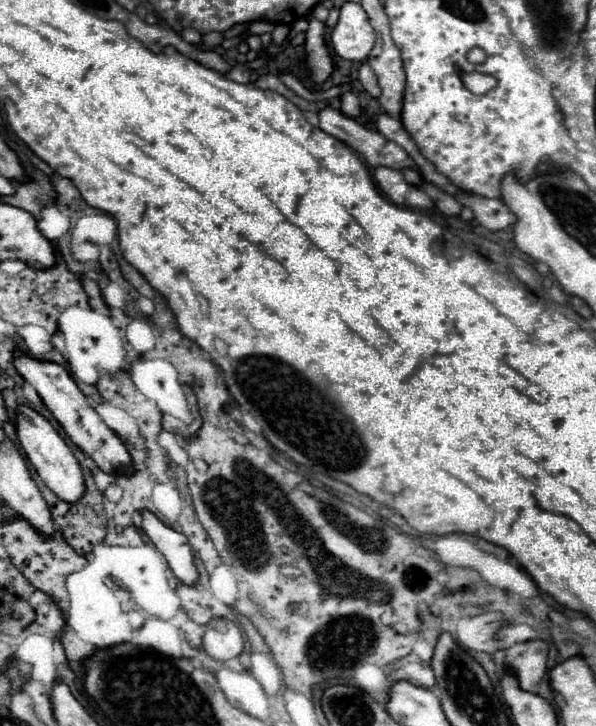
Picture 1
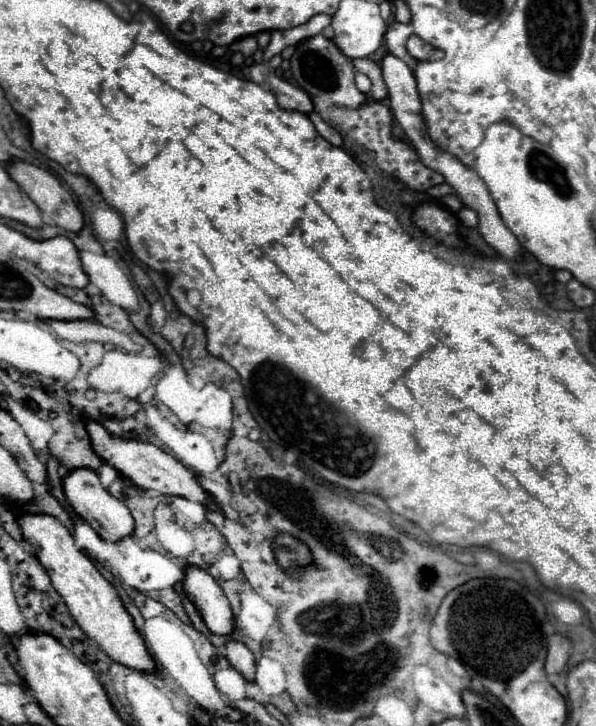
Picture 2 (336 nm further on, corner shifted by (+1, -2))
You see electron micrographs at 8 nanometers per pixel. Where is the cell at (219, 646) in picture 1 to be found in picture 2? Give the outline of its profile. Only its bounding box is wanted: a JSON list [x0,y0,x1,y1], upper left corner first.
[224,640,254,680]

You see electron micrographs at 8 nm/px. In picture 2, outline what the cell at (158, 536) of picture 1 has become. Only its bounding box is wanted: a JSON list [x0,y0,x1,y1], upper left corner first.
[182,566,232,634]

